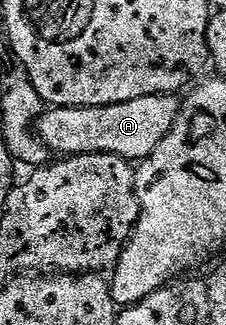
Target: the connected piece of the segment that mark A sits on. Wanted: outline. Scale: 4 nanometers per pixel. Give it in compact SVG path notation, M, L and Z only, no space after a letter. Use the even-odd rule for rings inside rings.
M155 94L138 96L138 100L126 100L122 104L105 106L54 106L45 109L36 121L35 132L44 141L53 155L71 156L73 154L117 154L119 158L143 160L158 148L158 144L174 128L174 120L180 114L182 102L176 94Z

